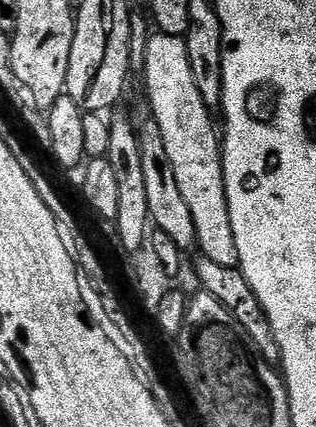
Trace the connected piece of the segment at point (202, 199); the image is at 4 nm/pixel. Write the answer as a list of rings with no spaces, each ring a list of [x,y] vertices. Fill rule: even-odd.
[[[154,33],[151,39],[145,40],[146,95],[150,98],[148,110],[153,115],[156,125],[160,125],[160,137],[164,139],[164,149],[168,151],[168,161],[172,161],[172,169],[176,169],[176,185],[180,185],[180,194],[192,212],[192,221],[196,225],[196,247],[201,254],[225,267],[238,267],[236,253],[236,237],[232,237],[232,221],[228,213],[228,197],[226,182],[222,172],[222,149],[219,132],[214,132],[214,123],[210,120],[211,108],[204,105],[200,97],[200,89],[196,89],[196,81],[192,78],[192,65],[188,65],[188,49],[186,40],[181,35],[164,35]]]

